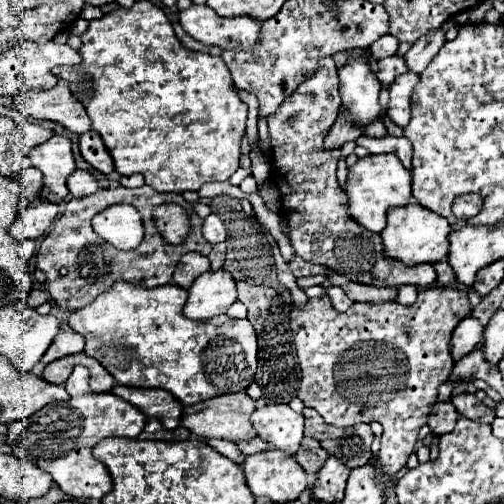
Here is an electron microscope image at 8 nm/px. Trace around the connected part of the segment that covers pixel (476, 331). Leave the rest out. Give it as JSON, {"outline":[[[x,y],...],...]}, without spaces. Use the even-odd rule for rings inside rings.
{"outline":[[[466,315],[452,333],[452,339],[450,339],[452,357],[460,359],[466,353],[470,353],[482,341],[482,335],[484,335],[484,327],[480,319],[476,319],[474,315]]]}

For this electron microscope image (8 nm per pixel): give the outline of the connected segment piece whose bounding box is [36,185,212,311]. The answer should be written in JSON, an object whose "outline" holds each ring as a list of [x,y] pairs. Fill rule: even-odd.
{"outline":[[[142,185],[138,189],[128,189],[128,187],[102,189],[92,197],[72,199],[68,203],[62,217],[54,223],[54,229],[42,239],[40,249],[36,253],[36,267],[46,273],[44,289],[50,293],[52,301],[62,309],[76,311],[92,303],[98,295],[106,293],[116,281],[126,281],[138,287],[158,287],[158,285],[170,283],[174,267],[184,253],[190,253],[190,251],[196,251],[202,255],[210,253],[212,245],[202,237],[200,229],[202,229],[202,219],[192,211],[190,203],[186,203],[182,195],[158,193],[156,189],[148,185]],[[116,203],[134,205],[142,215],[142,223],[146,229],[144,241],[132,251],[120,251],[112,247],[110,243],[100,239],[100,235],[96,235],[92,229],[92,217],[102,213],[108,205],[116,205]],[[162,203],[176,203],[176,205],[186,207],[186,213],[190,219],[190,233],[186,235],[186,241],[180,245],[166,243],[156,227],[156,221],[152,219],[152,211]],[[60,269],[66,269],[68,273],[60,275]]]}

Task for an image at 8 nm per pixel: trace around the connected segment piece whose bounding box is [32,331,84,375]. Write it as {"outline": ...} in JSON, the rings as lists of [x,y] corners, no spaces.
{"outline":[[[60,331],[58,337],[56,337],[56,339],[52,341],[52,345],[48,347],[48,351],[46,351],[46,353],[42,355],[42,359],[38,361],[38,365],[34,367],[32,373],[40,375],[42,369],[44,369],[48,363],[52,363],[52,361],[56,361],[56,359],[60,359],[60,357],[72,355],[72,353],[80,353],[80,351],[84,351],[84,337],[78,335],[78,333],[74,333],[74,331]]]}

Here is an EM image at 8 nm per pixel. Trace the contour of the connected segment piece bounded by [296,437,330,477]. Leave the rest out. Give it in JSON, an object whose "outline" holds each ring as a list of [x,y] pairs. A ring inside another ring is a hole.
{"outline":[[[304,439],[298,453],[296,453],[296,461],[300,463],[300,467],[310,475],[314,477],[318,473],[318,469],[322,469],[322,465],[326,463],[330,455],[326,453],[326,449],[320,447],[320,443],[316,439]]]}

